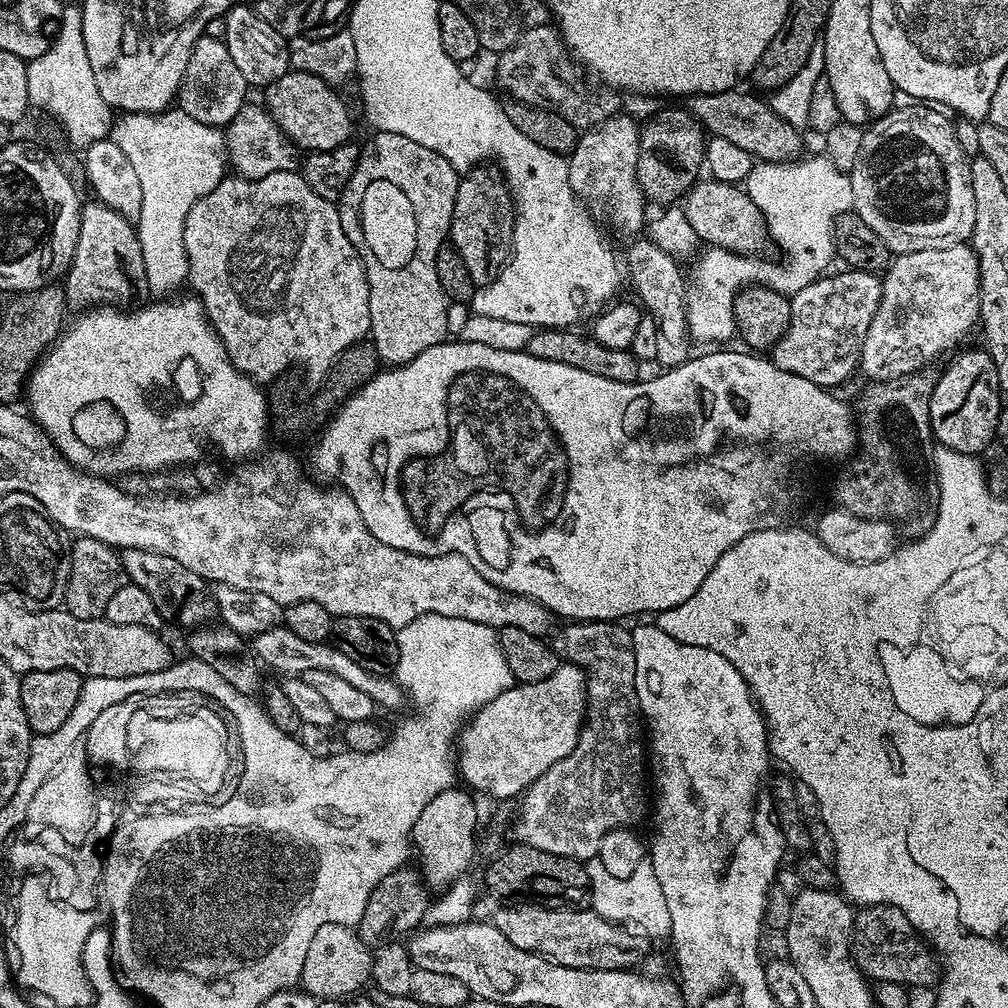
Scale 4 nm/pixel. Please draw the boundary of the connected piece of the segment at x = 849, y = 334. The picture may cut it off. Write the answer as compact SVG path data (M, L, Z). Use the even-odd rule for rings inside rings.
M855 270L833 271L819 280L810 282L810 286L802 286L802 290L791 293L790 322L780 335L780 339L770 349L770 359L778 370L798 374L798 378L806 378L818 386L829 390L835 389L853 371L857 371L860 363L860 347L866 338L866 330L870 330L870 322L874 318L874 310L878 310L880 301L881 277L874 272L857 272Z

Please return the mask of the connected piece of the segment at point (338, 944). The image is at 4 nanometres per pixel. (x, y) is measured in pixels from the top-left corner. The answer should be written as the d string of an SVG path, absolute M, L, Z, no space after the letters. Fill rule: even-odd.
M349 925L318 926L314 938L310 938L310 950L306 950L306 962L302 962L300 984L303 991L309 996L315 996L317 1001L338 1000L359 993L369 983L367 980L372 972L372 956L374 960L373 949L363 944L359 935Z

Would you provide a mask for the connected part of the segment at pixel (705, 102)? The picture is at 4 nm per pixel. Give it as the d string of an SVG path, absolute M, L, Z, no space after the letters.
M740 91L690 96L687 97L686 107L709 137L727 138L757 161L783 164L786 160L797 159L801 155L801 133L798 129L790 126L786 118L778 118L767 99L759 100L748 92Z

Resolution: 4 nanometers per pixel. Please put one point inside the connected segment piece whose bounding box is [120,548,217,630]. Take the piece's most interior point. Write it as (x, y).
(181, 597)

